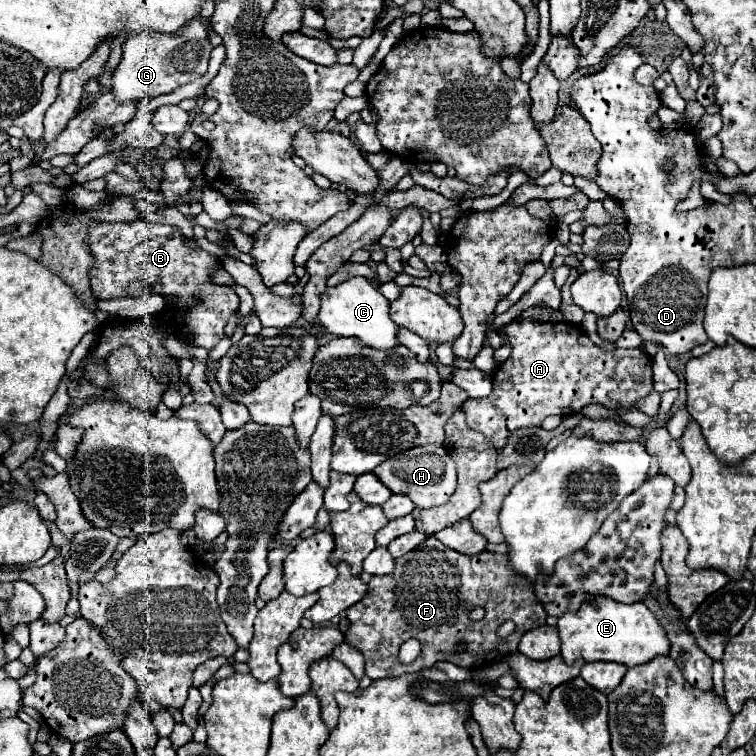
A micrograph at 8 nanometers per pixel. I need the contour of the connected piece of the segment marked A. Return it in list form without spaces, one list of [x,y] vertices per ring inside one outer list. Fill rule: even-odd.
[[[518,318],[502,326],[504,336],[512,346],[510,358],[498,366],[494,374],[494,390],[488,398],[466,400],[460,408],[466,414],[466,422],[472,430],[482,432],[498,450],[504,448],[506,438],[524,426],[540,426],[544,418],[558,414],[570,416],[588,404],[602,404],[610,410],[630,410],[632,404],[652,392],[652,358],[634,350],[604,350],[596,346],[580,326],[566,322],[534,322],[530,318]]]

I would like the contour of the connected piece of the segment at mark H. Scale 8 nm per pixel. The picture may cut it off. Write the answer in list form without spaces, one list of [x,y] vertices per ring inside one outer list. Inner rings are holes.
[[[426,444],[426,446],[416,446],[410,448],[402,454],[396,454],[376,466],[374,474],[382,484],[386,484],[394,494],[404,494],[408,496],[418,508],[432,508],[432,506],[442,506],[448,502],[448,496],[456,490],[456,466],[450,454],[446,452],[444,446],[436,444]]]

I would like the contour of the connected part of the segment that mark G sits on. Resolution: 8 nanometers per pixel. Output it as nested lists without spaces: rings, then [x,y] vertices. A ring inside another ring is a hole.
[[[196,18],[180,34],[136,34],[126,38],[122,46],[122,62],[112,74],[112,94],[116,102],[146,102],[160,94],[170,94],[176,88],[206,74],[212,46],[208,42],[206,26]]]

